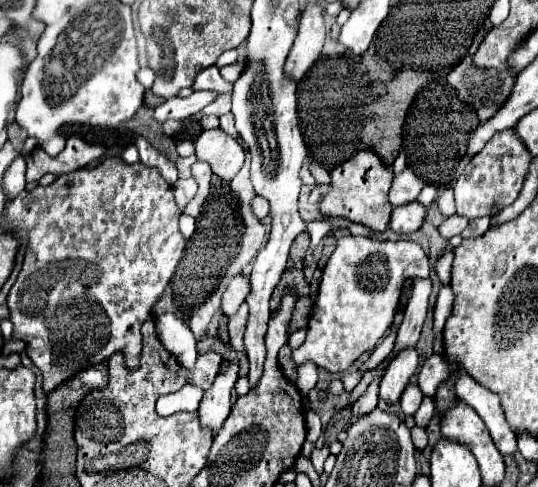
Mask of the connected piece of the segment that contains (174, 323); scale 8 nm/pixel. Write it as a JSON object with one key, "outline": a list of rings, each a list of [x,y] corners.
{"outline":[[[161,314],[155,316],[155,332],[163,342],[165,350],[177,358],[177,362],[191,370],[197,360],[195,338],[189,326],[177,314]]]}

